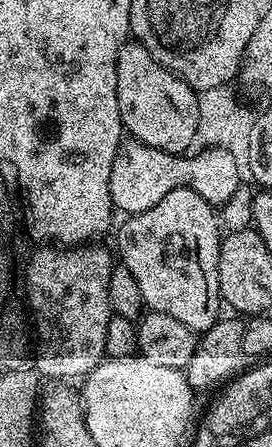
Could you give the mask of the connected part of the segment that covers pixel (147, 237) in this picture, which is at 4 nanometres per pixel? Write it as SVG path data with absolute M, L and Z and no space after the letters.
M177 188L172 194L164 194L156 206L123 220L117 255L120 263L132 270L143 305L151 312L184 322L195 334L207 332L220 319L218 259L222 236L215 209L191 188Z

